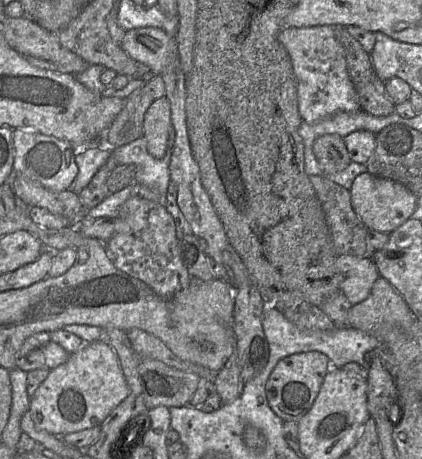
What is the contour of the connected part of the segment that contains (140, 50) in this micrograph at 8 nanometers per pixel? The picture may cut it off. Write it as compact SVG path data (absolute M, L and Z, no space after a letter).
M145 27L128 30L121 42L122 49L135 61L162 75L179 60L175 37L161 28Z

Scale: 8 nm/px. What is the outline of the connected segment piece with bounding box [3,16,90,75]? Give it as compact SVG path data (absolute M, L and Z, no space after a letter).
M7 16L3 23L3 35L9 46L35 67L57 73L77 75L90 65L81 57L62 46L57 34L42 28L26 16L20 18Z

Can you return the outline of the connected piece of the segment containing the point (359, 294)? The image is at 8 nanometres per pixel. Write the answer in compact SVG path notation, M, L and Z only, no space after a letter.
M338 255L336 269L339 274L340 291L352 305L366 300L375 281L380 277L370 256Z

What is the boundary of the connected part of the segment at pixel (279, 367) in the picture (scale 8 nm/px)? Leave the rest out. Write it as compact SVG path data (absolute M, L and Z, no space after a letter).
M319 351L296 353L278 361L266 382L266 396L270 408L282 420L298 423L313 405L331 366L327 355Z

